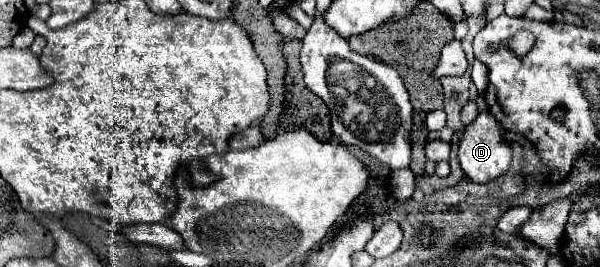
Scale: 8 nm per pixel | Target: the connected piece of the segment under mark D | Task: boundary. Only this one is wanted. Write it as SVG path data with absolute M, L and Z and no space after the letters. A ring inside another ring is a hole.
M481 112L477 120L465 128L463 138L459 142L459 164L465 176L475 184L487 184L503 176L511 164L511 154L511 148L503 140L503 128L499 128L499 122L495 122L489 112Z

